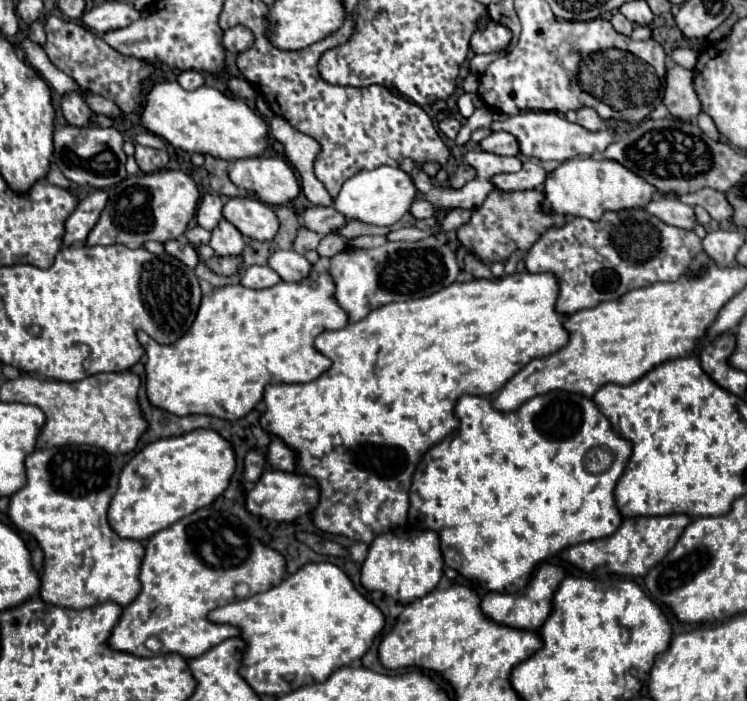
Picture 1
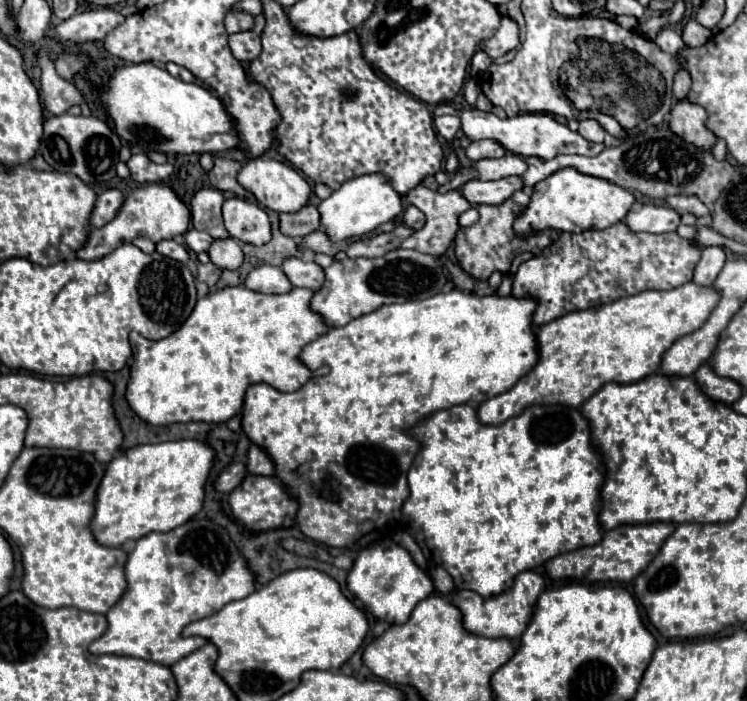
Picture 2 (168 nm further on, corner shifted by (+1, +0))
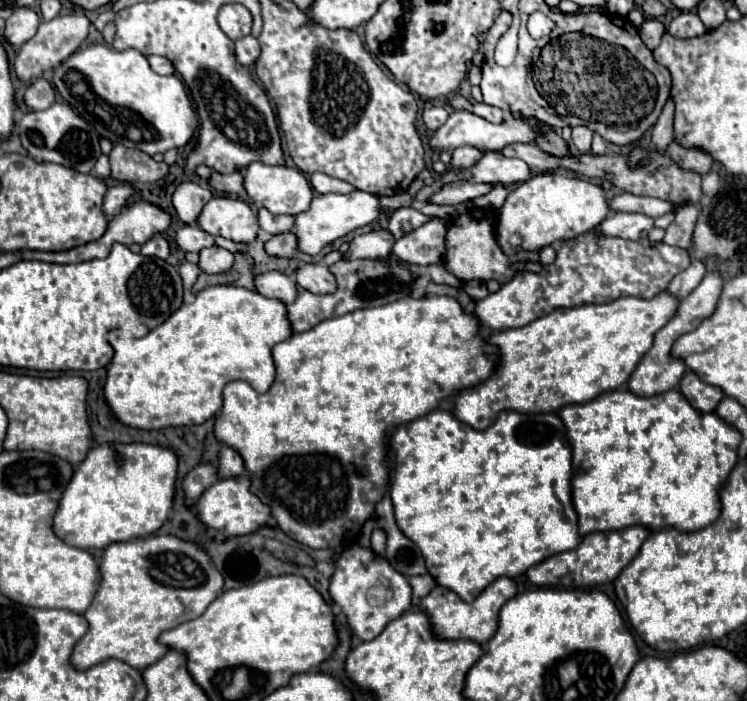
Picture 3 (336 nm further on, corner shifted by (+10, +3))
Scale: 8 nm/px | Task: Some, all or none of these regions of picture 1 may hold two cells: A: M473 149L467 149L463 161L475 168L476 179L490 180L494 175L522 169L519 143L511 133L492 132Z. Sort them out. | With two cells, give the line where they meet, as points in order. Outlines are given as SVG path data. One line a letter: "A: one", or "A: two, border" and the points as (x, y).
A: two, border (476, 147), (486, 152), (494, 152), (501, 155), (518, 155)

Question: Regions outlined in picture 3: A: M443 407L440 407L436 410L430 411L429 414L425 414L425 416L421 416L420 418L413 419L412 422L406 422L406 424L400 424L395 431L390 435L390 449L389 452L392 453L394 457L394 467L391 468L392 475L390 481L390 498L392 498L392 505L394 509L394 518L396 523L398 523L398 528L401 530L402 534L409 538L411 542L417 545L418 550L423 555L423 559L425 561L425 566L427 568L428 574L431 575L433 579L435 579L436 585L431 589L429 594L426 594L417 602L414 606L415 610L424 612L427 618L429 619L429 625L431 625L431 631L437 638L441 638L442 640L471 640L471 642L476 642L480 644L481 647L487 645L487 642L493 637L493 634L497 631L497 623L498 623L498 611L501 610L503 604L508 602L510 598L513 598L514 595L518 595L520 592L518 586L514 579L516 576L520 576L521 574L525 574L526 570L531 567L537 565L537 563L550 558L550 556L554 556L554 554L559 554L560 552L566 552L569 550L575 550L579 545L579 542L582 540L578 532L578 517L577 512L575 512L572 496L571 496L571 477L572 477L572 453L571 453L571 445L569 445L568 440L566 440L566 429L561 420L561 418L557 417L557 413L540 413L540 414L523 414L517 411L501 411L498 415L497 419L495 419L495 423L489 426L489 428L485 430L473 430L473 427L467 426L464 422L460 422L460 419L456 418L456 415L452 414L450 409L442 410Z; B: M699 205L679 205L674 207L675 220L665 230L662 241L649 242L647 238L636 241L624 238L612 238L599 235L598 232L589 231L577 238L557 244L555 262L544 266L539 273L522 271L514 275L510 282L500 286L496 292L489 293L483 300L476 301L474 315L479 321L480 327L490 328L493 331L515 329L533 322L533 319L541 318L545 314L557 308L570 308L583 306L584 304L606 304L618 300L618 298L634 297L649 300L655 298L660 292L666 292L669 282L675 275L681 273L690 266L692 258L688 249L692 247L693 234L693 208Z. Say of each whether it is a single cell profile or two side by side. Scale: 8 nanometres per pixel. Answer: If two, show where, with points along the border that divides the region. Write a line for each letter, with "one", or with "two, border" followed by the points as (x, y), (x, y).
A: two, border (513, 579), (505, 576), (498, 577), (469, 602), (464, 601), (452, 589), (436, 585)
B: two, border (661, 241), (668, 245), (681, 247), (687, 251)

